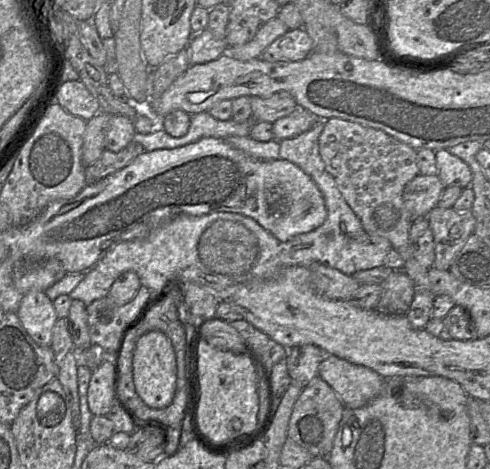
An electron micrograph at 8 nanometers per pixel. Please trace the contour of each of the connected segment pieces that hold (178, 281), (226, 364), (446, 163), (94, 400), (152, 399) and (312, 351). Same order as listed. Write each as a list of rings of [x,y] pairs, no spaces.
[[[208,112],[190,115],[189,129],[179,138],[165,132],[161,123],[152,133],[135,132],[133,141],[141,144],[147,152],[174,149],[201,138],[214,137],[225,139],[232,147],[258,160],[288,160],[299,166],[315,182],[324,197],[327,217],[316,229],[288,241],[280,241],[254,219],[238,213],[213,212],[201,216],[181,214],[143,239],[119,242],[111,246],[92,268],[83,271],[83,280],[69,294],[71,299],[81,300],[87,306],[107,296],[114,281],[127,271],[138,275],[141,285],[149,289],[153,302],[172,290],[179,291],[186,301],[184,283],[197,283],[218,295],[234,285],[272,278],[288,266],[309,267],[321,263],[349,276],[361,270],[384,266],[384,259],[392,250],[390,241],[369,234],[363,228],[320,156],[318,139],[323,122],[324,120],[318,120],[309,130],[293,138],[281,141],[273,139],[268,142],[249,137],[249,132],[256,123],[253,117],[238,123],[231,119],[215,119]]]
[[[204,338],[198,345],[198,375],[201,389],[198,424],[218,448],[229,448],[241,437],[256,434],[261,425],[260,381],[251,360],[242,353],[220,350]]]
[[[447,149],[435,151],[438,177],[445,187],[470,187],[473,173],[470,166],[461,158],[451,154]]]
[[[114,361],[102,362],[90,380],[87,398],[90,411],[95,416],[106,416],[115,404],[117,369]]]
[[[161,331],[142,335],[136,343],[132,365],[135,389],[144,403],[154,409],[168,407],[177,387],[176,357],[170,339]]]
[[[313,344],[288,349],[287,369],[292,383],[306,387],[319,377],[319,367],[325,353]]]

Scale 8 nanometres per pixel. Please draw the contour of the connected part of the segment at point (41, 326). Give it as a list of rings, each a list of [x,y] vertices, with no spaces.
[[[30,291],[16,311],[29,336],[39,345],[50,347],[52,330],[58,317],[53,301],[43,291]]]

